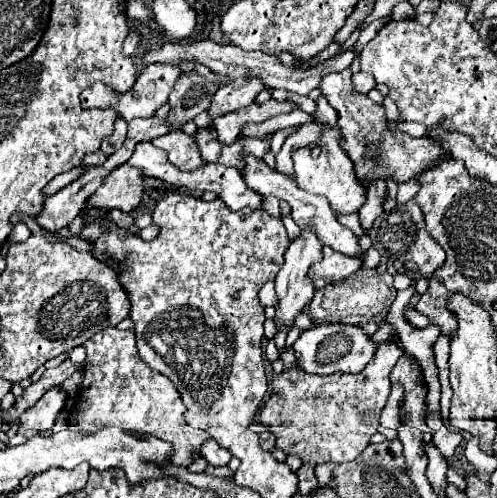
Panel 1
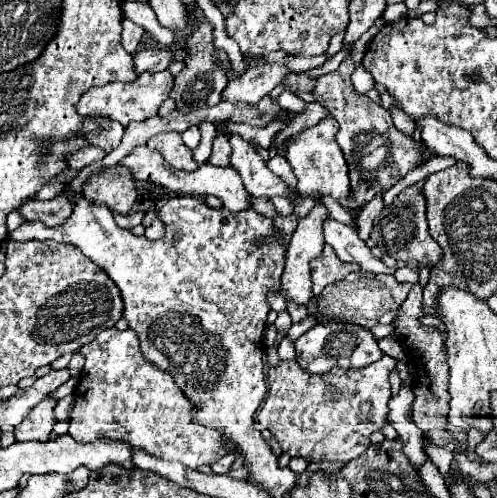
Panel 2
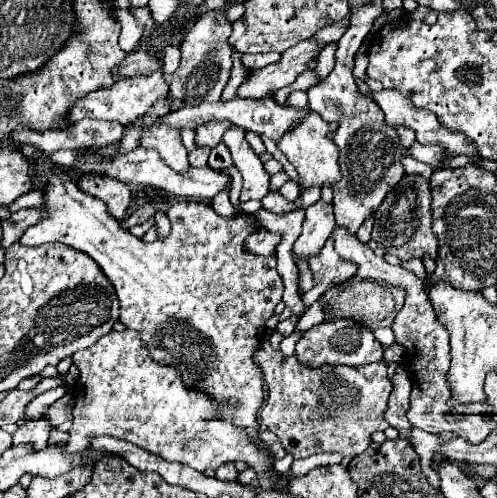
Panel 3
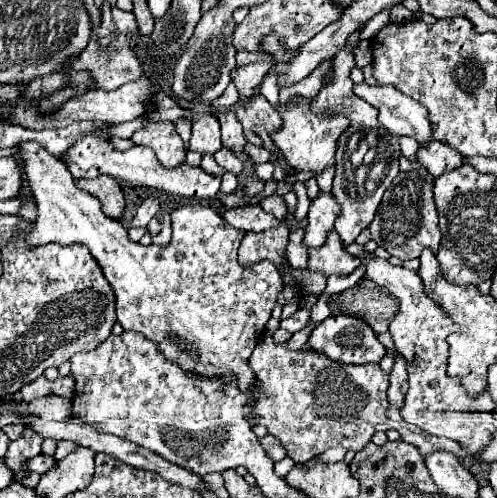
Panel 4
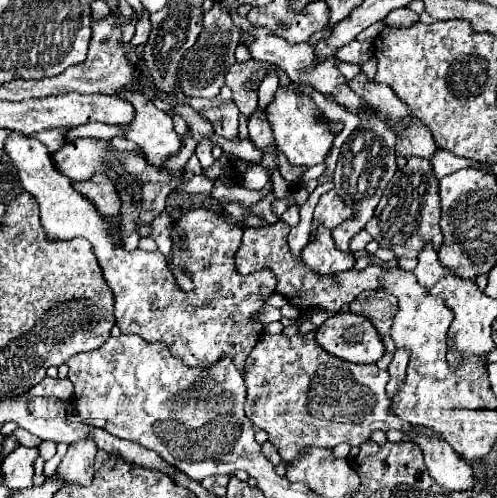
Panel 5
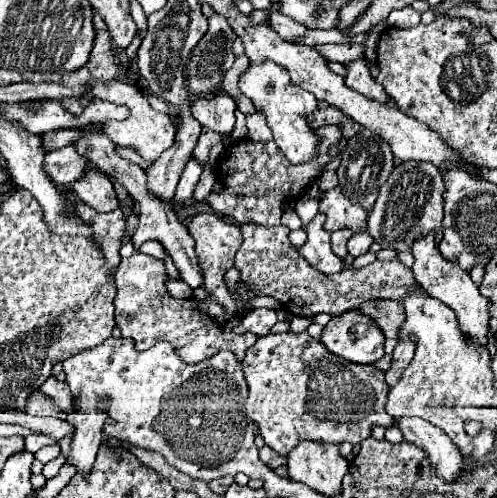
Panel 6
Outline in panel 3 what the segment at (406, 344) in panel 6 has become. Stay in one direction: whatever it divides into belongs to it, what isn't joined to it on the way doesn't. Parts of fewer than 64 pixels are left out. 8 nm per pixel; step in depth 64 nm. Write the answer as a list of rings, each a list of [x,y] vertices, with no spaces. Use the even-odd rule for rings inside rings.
[[[404,366],[396,368],[396,374],[392,378],[392,392],[390,392],[390,400],[388,400],[388,410],[384,414],[384,418],[400,432],[400,438],[408,438],[410,432],[410,422],[406,418],[408,412],[408,402],[410,402],[410,378],[404,370]]]

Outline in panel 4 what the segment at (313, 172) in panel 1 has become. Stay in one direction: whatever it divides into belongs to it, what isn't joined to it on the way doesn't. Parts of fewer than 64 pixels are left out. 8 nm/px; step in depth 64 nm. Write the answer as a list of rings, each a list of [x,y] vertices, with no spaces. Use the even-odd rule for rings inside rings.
[[[300,98],[294,106],[284,106],[280,104],[276,108],[280,112],[282,124],[278,132],[272,134],[272,140],[280,148],[280,152],[286,156],[286,162],[294,166],[300,172],[314,172],[320,174],[326,166],[334,164],[334,152],[336,152],[336,142],[340,138],[340,132],[348,126],[348,120],[344,116],[324,116],[316,114],[310,108],[308,98]]]

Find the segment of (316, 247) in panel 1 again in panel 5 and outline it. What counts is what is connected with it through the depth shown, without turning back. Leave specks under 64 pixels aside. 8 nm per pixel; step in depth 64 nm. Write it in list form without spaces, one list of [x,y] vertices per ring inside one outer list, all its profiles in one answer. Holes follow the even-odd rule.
[[[330,190],[320,198],[320,202],[318,202],[316,210],[314,210],[314,222],[312,224],[314,224],[314,228],[320,226],[320,224],[338,226],[344,220],[350,220],[354,216],[356,216],[356,210],[346,206],[344,200],[334,190]]]

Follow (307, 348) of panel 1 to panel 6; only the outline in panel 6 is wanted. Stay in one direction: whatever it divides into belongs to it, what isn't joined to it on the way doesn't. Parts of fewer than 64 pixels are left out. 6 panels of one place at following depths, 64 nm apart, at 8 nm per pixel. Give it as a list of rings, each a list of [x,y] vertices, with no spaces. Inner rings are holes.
[[[358,310],[332,318],[322,332],[322,344],[332,354],[356,364],[378,362],[384,356],[384,340],[380,326]]]

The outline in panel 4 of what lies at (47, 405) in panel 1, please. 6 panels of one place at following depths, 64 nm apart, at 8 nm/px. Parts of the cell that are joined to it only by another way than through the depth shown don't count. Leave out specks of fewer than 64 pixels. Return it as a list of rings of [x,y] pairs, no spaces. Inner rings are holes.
[[[26,428],[26,434],[20,440],[10,442],[4,460],[6,460],[8,468],[12,468],[12,472],[16,472],[16,480],[14,482],[22,482],[28,476],[28,470],[22,468],[24,466],[24,460],[30,460],[32,456],[40,454],[42,442],[44,442],[44,438],[38,436],[30,428]]]

